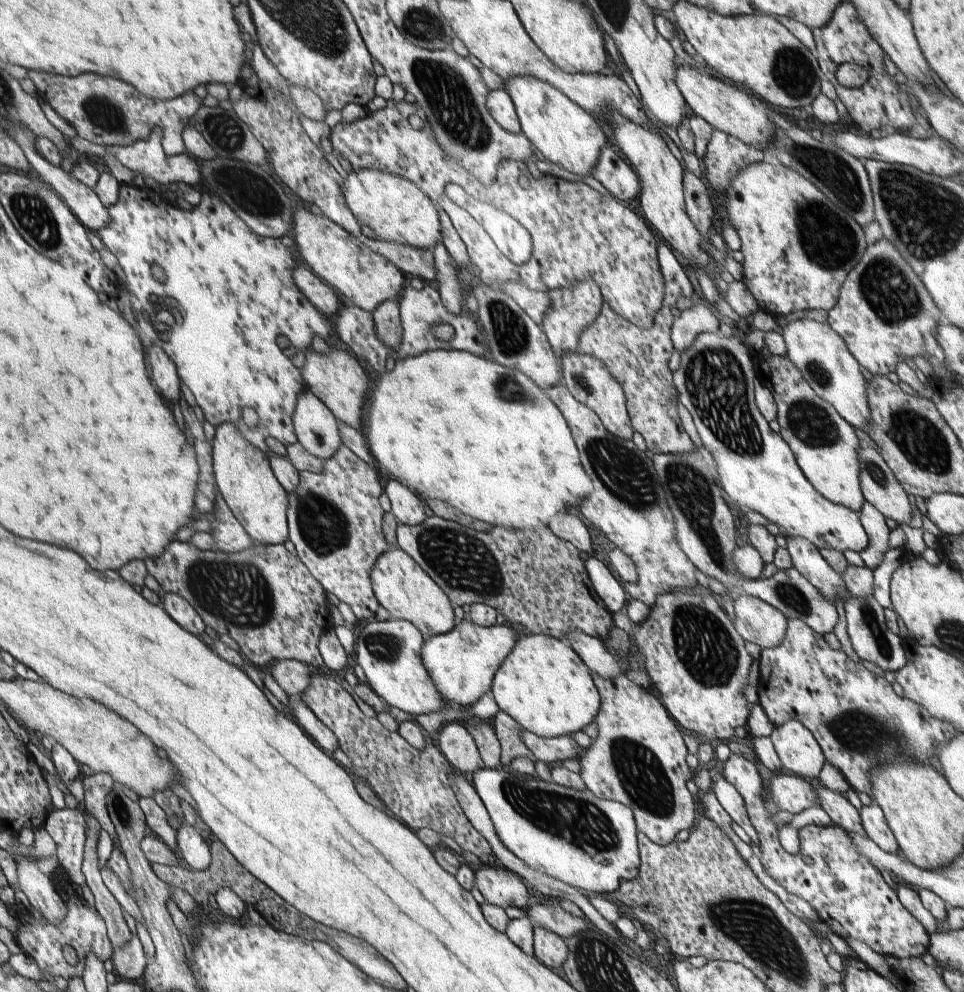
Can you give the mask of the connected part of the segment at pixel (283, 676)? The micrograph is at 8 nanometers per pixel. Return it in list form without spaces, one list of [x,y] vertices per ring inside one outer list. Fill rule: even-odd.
[[[296,659],[283,660],[272,667],[272,676],[290,697],[302,696],[311,686],[313,676],[308,665]]]

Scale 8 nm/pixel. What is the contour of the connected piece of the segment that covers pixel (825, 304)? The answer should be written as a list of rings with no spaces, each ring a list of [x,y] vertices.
[[[769,163],[751,164],[741,171],[723,195],[729,224],[741,238],[744,255],[742,282],[750,289],[762,310],[786,316],[798,310],[832,310],[847,274],[860,262],[868,248],[865,232],[847,212],[840,210],[812,182],[786,166]]]

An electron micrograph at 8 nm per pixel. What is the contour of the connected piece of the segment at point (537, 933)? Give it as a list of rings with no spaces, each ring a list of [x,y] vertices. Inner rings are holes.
[[[538,924],[533,927],[533,947],[535,956],[548,968],[560,968],[569,958],[567,940]]]

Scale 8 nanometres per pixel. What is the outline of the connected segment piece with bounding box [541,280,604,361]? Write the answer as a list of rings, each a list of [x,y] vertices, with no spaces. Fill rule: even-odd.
[[[593,280],[581,281],[576,287],[571,289],[556,289],[549,293],[551,307],[543,316],[541,322],[543,331],[547,333],[548,340],[556,352],[556,356],[561,361],[566,351],[576,351],[581,342],[581,335],[597,317],[601,314],[603,306],[603,295],[599,285]]]

